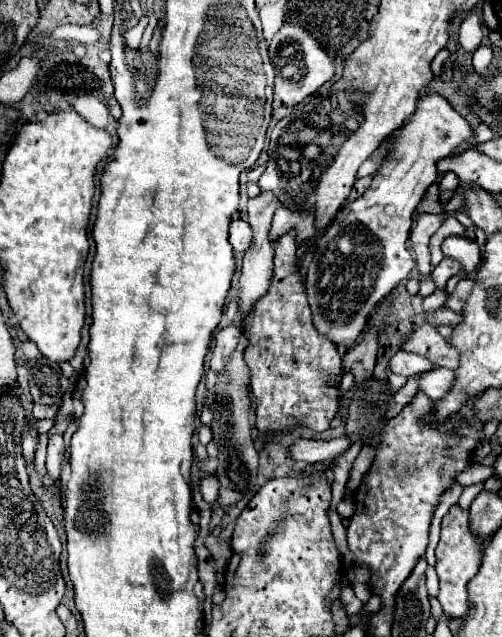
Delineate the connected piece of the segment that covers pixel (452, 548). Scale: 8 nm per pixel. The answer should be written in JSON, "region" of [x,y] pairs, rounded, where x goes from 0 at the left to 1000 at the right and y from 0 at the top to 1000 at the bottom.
{"region":[[[900,794],[896,804],[880,813],[880,841],[876,841],[876,854],[869,860],[869,898],[876,907],[876,929],[873,929],[873,942],[884,954],[884,964],[892,970],[924,970],[932,967],[932,929],[928,929],[928,917],[932,911],[940,911],[956,892],[956,879],[960,879],[960,857],[952,854],[952,848],[944,845],[944,838],[936,835],[936,819],[932,819],[932,804],[916,801],[916,794]]]}

